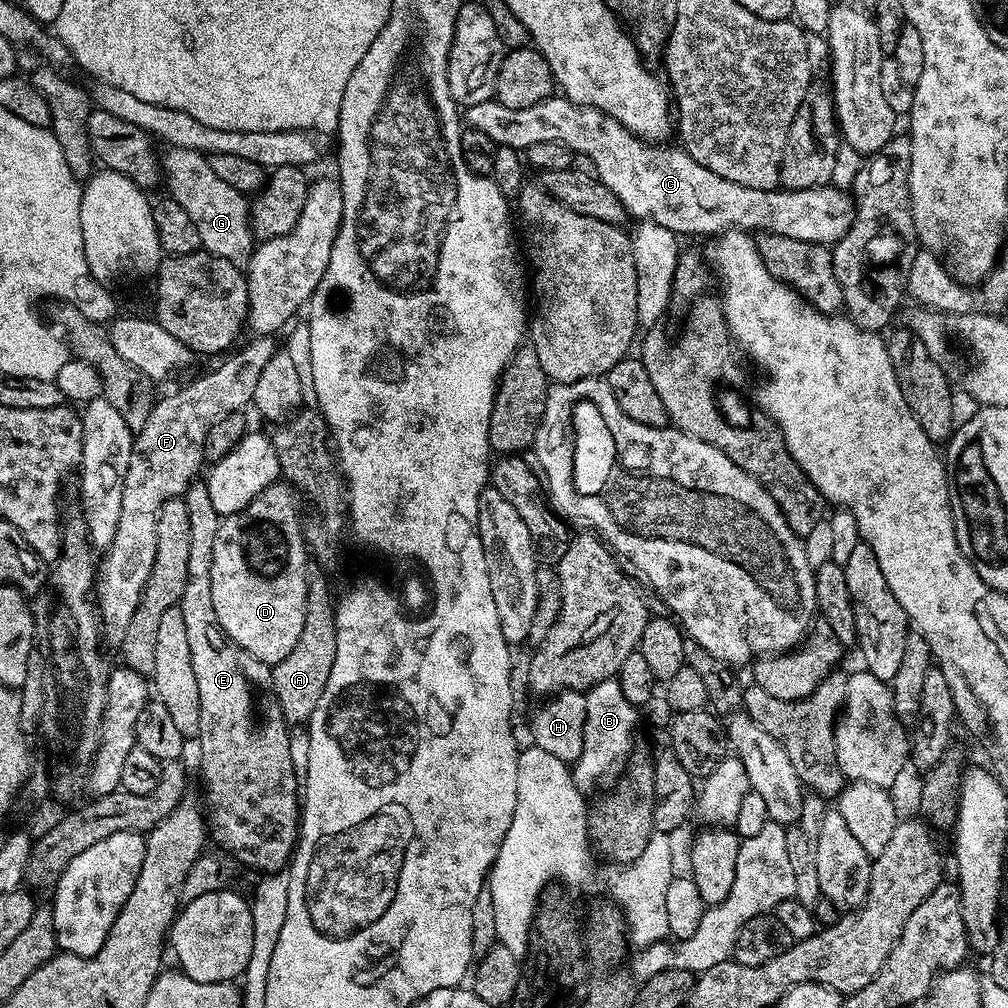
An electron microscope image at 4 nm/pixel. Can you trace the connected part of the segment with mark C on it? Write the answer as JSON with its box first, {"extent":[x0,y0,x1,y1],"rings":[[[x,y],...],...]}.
{"extent":[466,94,854,246],"rings":[[[553,94],[534,106],[522,106],[522,110],[510,110],[510,106],[502,106],[494,98],[478,102],[466,109],[466,120],[501,148],[527,150],[534,142],[558,142],[572,153],[586,154],[597,167],[596,179],[617,196],[629,217],[653,220],[656,226],[675,234],[693,232],[710,238],[732,229],[749,234],[763,230],[831,246],[852,225],[854,205],[847,191],[825,186],[767,192],[738,186],[738,182],[718,178],[714,170],[706,170],[706,166],[694,162],[683,147],[664,148],[668,146],[660,142],[639,140],[626,126],[597,108],[576,104],[560,94]]]}

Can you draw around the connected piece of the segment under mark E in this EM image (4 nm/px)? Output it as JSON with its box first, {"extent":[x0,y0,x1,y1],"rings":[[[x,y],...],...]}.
{"extent":[178,482,302,874],"rings":[[[193,482],[189,484],[188,489],[183,494],[182,499],[186,502],[186,511],[190,517],[190,563],[186,565],[186,590],[182,590],[182,598],[178,607],[182,610],[182,619],[186,621],[186,639],[190,646],[190,666],[194,668],[194,682],[198,684],[198,706],[200,707],[200,776],[204,779],[204,800],[206,805],[206,828],[212,836],[221,844],[223,851],[235,861],[241,860],[248,868],[253,868],[256,874],[271,874],[281,871],[291,861],[292,853],[296,851],[298,837],[300,835],[300,826],[302,823],[302,784],[297,780],[294,774],[294,762],[290,762],[290,754],[294,751],[294,744],[288,737],[290,725],[282,714],[282,706],[278,706],[276,696],[272,692],[272,669],[267,664],[258,662],[242,646],[234,643],[222,629],[220,623],[216,621],[214,614],[214,594],[210,591],[210,566],[212,565],[212,551],[214,550],[214,538],[218,538],[218,526],[221,522],[221,516],[218,510],[214,510],[210,502],[210,490],[207,483]]]}

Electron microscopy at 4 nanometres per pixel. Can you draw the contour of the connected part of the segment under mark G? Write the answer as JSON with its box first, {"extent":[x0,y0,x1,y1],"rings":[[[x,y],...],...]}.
{"extent":[162,148,254,261],"rings":[[[164,148],[162,152],[162,180],[168,183],[167,195],[190,214],[194,227],[198,229],[201,249],[213,252],[227,260],[247,261],[254,247],[250,204],[245,193],[234,190],[227,182],[222,182],[214,170],[210,170],[208,156],[202,152],[185,148]]]}

